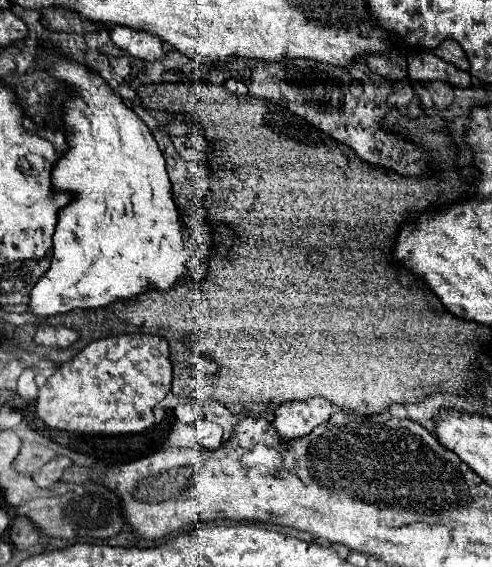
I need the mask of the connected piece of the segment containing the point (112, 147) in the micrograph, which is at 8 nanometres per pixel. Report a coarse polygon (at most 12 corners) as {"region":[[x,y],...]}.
{"region":[[39,42],[71,92],[53,166],[47,318],[187,272],[165,158],[97,70]]}

